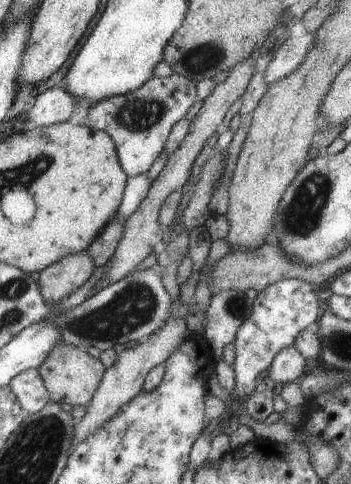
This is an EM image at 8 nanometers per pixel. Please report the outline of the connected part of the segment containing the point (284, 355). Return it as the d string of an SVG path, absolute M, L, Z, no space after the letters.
M295 345L284 348L273 359L268 368L268 382L274 387L279 387L289 381L298 381L303 374L307 373L308 361L295 348Z

